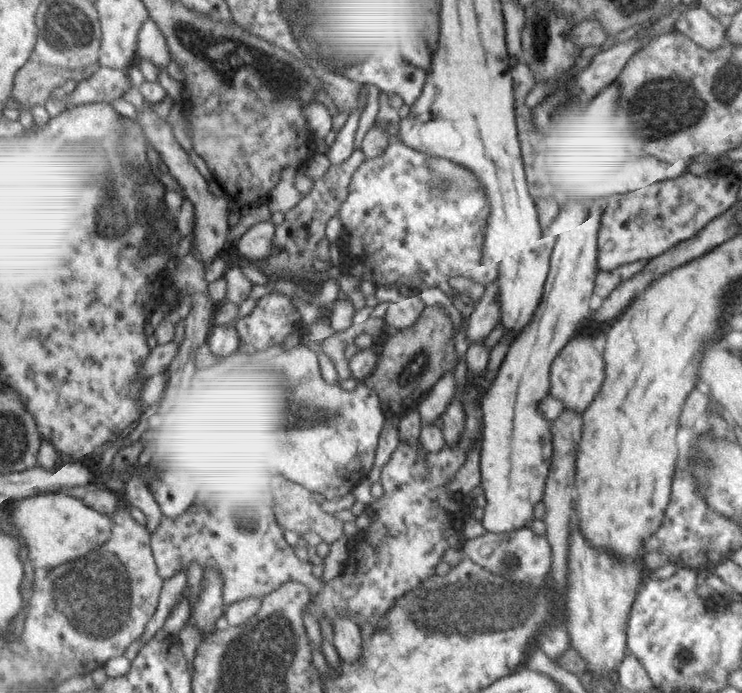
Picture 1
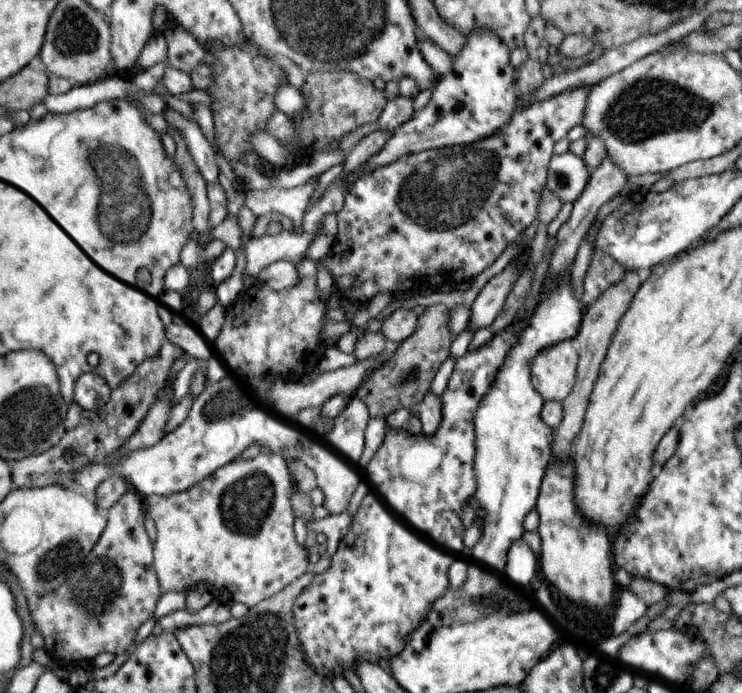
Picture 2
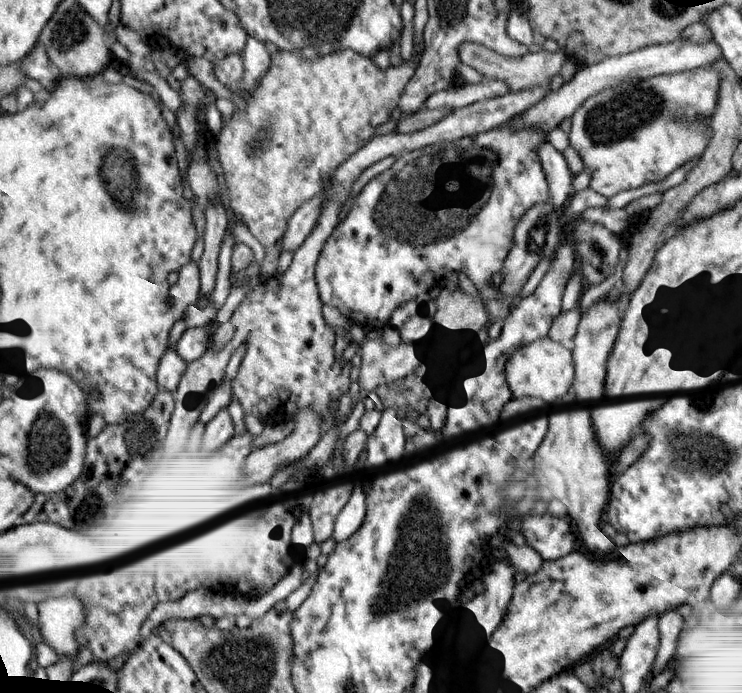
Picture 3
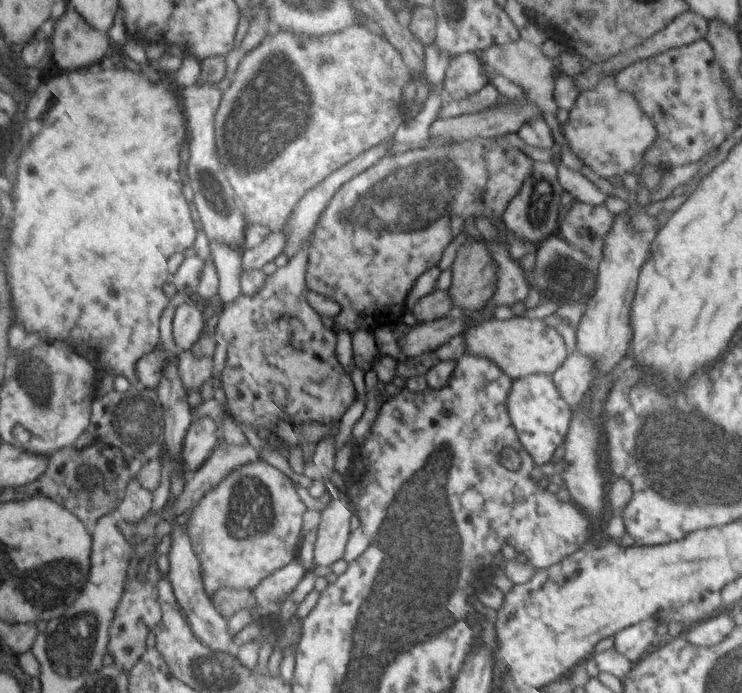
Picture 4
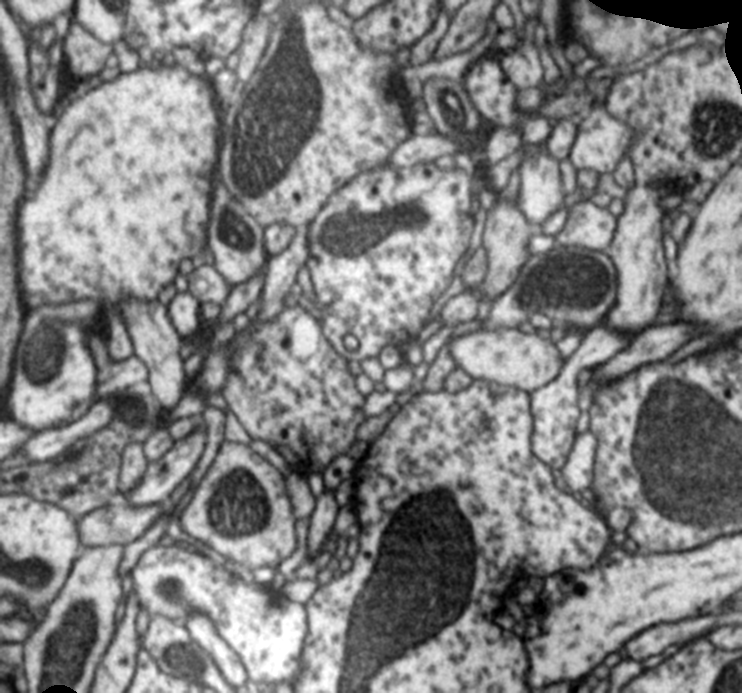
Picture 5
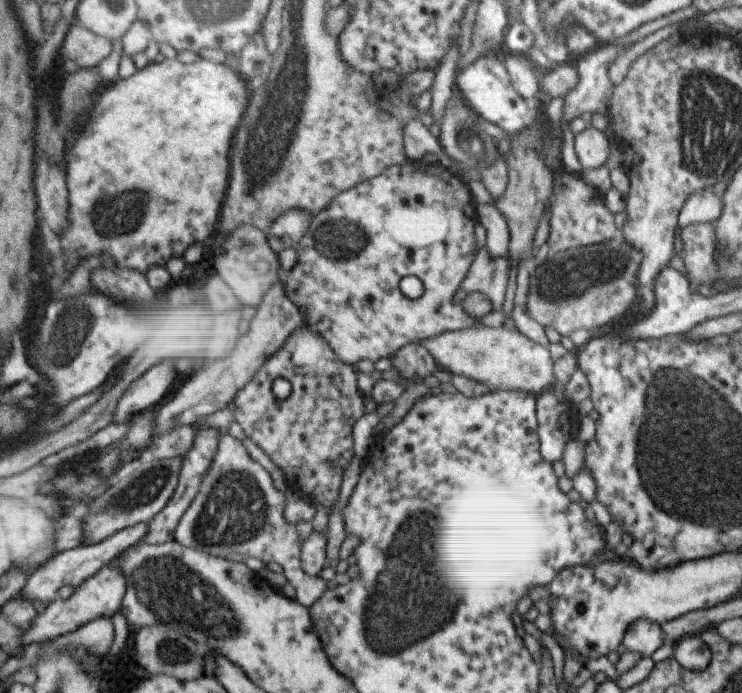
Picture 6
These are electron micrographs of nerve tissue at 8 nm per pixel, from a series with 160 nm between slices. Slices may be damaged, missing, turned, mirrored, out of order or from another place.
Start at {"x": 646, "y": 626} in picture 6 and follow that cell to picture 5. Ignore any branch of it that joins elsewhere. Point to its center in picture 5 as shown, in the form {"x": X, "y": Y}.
{"x": 651, "y": 642}

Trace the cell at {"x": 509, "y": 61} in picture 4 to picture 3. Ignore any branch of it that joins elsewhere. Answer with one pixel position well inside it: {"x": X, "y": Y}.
{"x": 535, "y": 70}

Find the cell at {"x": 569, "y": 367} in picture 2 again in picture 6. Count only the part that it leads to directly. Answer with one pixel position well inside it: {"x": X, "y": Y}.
{"x": 495, "y": 357}

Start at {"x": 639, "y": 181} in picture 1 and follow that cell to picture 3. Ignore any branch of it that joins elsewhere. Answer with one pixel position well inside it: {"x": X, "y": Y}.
{"x": 558, "y": 180}

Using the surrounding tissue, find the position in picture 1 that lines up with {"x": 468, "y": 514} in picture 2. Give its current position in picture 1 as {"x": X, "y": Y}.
{"x": 486, "y": 496}

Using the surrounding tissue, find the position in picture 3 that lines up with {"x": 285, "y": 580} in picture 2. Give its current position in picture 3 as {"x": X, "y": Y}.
{"x": 284, "y": 586}

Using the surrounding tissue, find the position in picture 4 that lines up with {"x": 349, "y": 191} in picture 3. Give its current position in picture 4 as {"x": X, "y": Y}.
{"x": 349, "y": 177}

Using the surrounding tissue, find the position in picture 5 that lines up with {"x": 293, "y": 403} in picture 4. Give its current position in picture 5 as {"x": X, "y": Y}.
{"x": 300, "y": 411}

